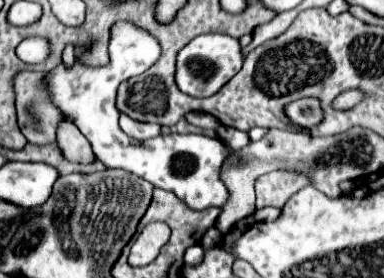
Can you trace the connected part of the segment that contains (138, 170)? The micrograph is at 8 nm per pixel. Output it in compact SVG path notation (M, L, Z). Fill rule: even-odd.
M121 21L111 28L108 48L110 61L105 67L83 67L79 61L75 61L73 69L59 65L49 71L49 91L53 95L53 103L63 111L63 115L75 119L75 125L89 139L93 153L105 163L105 167L119 167L135 173L155 187L175 193L195 211L221 207L229 199L229 189L221 179L221 169L227 157L233 155L233 149L229 149L221 139L207 135L161 133L141 143L125 135L119 127L119 111L115 105L117 87L123 81L145 73L149 67L153 67L153 63L157 63L161 55L161 45L157 39L143 27L137 27L131 21Z

